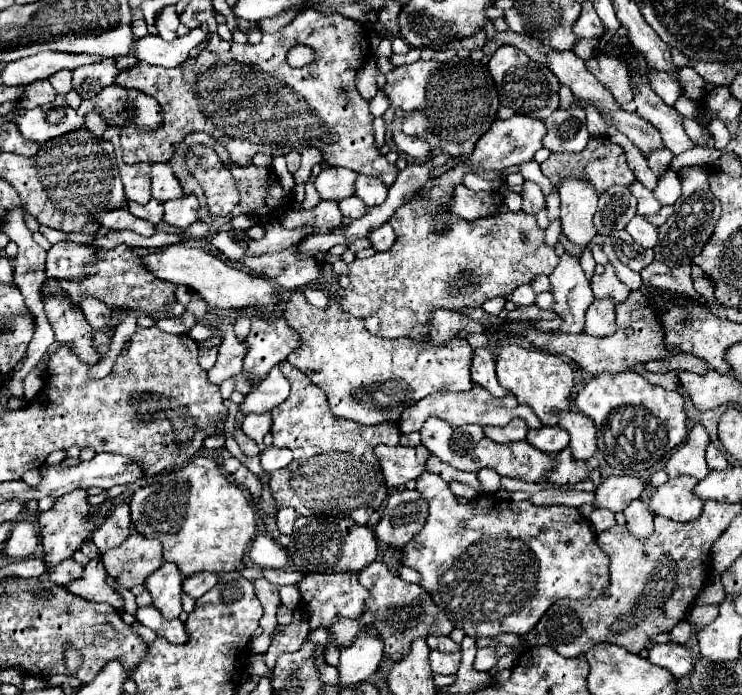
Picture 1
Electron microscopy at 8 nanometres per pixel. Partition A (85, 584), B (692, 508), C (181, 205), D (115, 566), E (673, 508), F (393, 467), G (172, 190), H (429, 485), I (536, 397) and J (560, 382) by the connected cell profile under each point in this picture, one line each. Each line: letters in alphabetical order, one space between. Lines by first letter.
A
B E
C
D
F
G
H
I J

